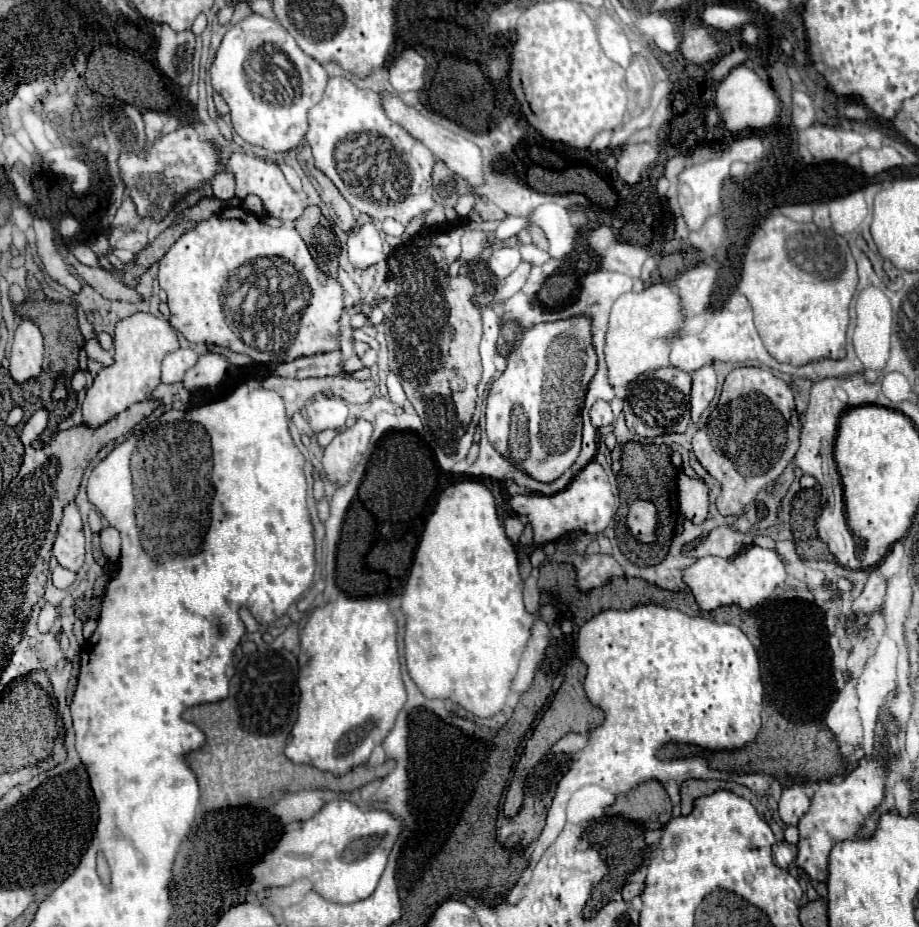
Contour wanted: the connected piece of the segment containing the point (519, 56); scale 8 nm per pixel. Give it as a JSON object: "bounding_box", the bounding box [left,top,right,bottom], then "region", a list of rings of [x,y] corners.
{"bounding_box":[510,1,634,149],"region":[[[540,1],[520,15],[516,33],[510,85],[516,97],[530,107],[536,131],[546,139],[586,149],[600,131],[616,129],[622,123],[628,105],[624,73],[634,53],[628,35],[616,21],[604,19],[596,31],[594,19],[580,3]]]}

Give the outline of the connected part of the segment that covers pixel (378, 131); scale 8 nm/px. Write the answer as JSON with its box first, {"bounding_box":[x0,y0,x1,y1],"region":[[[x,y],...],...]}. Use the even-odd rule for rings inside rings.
{"bounding_box":[306,77,436,225],"region":[[[332,77],[326,85],[322,101],[310,109],[308,121],[310,121],[310,129],[306,133],[306,141],[312,147],[316,167],[338,187],[344,199],[360,213],[372,217],[374,221],[392,217],[406,225],[422,211],[430,211],[434,207],[430,173],[436,159],[432,155],[430,161],[430,149],[424,147],[414,137],[410,137],[400,125],[396,125],[386,117],[386,113],[380,107],[378,93],[370,89],[360,89],[346,77]]]}

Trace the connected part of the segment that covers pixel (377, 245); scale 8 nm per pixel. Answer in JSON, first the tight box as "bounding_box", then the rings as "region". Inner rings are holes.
{"bounding_box":[348,223,384,269],"region":[[[364,223],[354,237],[348,239],[348,259],[352,265],[366,269],[384,257],[384,237],[380,237],[380,231],[374,223]]]}

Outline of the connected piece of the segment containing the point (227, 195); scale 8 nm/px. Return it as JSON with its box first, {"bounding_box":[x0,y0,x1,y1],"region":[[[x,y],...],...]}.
{"bounding_box":[212,173,234,201],"region":[[[228,173],[216,175],[212,181],[212,191],[214,191],[214,199],[230,201],[234,197],[234,177]]]}

